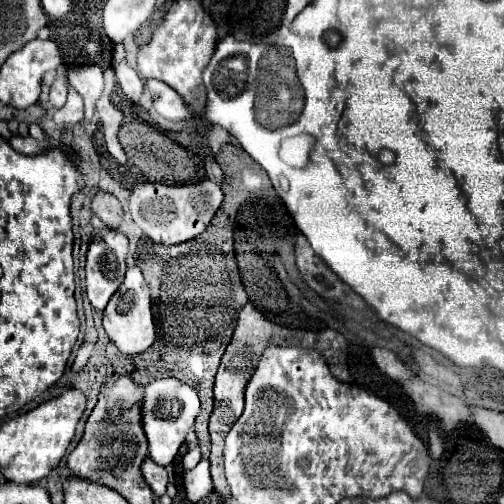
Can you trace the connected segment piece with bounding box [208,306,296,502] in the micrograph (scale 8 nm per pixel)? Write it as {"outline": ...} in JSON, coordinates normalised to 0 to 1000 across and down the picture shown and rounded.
{"outline":[[[484,607],[480,623],[472,627],[472,651],[464,655],[460,679],[448,690],[444,706],[440,706],[440,722],[433,730],[429,742],[429,762],[425,762],[425,813],[417,825],[417,881],[421,881],[421,897],[417,897],[417,937],[421,937],[421,956],[425,956],[425,972],[433,976],[433,984],[440,988],[440,996],[452,996],[456,984],[456,968],[444,944],[444,921],[440,921],[440,889],[444,889],[444,865],[452,861],[452,853],[460,849],[460,841],[476,829],[480,813],[484,813],[484,774],[488,762],[500,746],[500,738],[508,734],[508,722],[520,706],[520,698],[532,687],[583,687],[587,683],[587,655],[571,655],[560,651],[536,635],[528,635],[504,607]]]}

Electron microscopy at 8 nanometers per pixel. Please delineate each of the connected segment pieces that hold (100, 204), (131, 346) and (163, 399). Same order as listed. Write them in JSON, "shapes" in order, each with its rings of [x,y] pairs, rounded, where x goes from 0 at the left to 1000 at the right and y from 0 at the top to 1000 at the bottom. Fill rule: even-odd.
{"shapes":[[[[190,381],[183,389],[179,413],[183,413],[183,425],[190,425],[210,448],[218,448],[218,452],[238,448],[238,440],[242,440],[242,409],[222,385]]],[[[270,528],[254,532],[242,567],[226,579],[222,595],[206,611],[206,655],[210,655],[214,671],[230,683],[230,690],[254,706],[282,702],[286,694],[294,694],[302,687],[302,679],[310,671],[310,651],[306,651],[306,631],[302,631],[298,575],[294,575],[294,563],[290,563],[282,540]]],[[[321,750],[286,766],[278,802],[282,802],[282,853],[294,873],[294,901],[310,921],[333,925],[349,909],[357,885],[365,881],[369,857],[381,849],[385,829],[397,817],[393,782],[385,770],[349,750]]]]}

